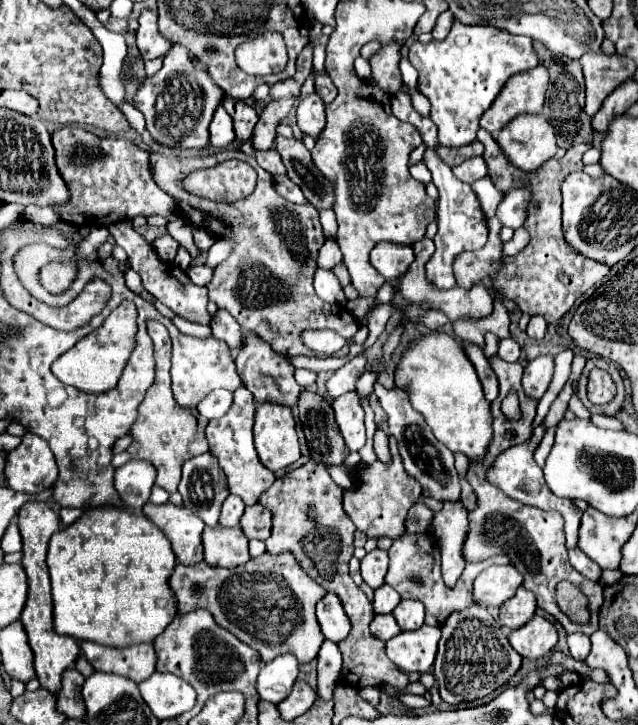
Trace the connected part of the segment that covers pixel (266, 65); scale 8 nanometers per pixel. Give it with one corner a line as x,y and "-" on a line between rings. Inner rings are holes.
266,31
256,39
240,43
236,47
236,63
248,75
280,73
288,63
282,35
276,31

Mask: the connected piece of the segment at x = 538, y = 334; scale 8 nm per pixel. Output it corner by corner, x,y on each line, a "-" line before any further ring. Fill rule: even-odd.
534,315
534,317
530,319
530,323
528,323
526,333
528,333
528,337
532,337
532,339
538,339
538,341
544,339
544,335
546,335
546,321
544,321
544,317

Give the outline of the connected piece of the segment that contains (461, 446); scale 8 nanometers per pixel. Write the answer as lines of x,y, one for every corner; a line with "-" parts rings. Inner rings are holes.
430,333
416,341
396,367
396,383
408,385
414,409
424,415
438,441
452,453
464,453
468,461
484,459
492,441
490,401
486,401
476,371
464,357
458,339
446,333

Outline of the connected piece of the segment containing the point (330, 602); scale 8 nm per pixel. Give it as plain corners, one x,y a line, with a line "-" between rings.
326,593
316,603
316,617
326,639
338,643
350,633
350,619
344,613
340,599
334,593

